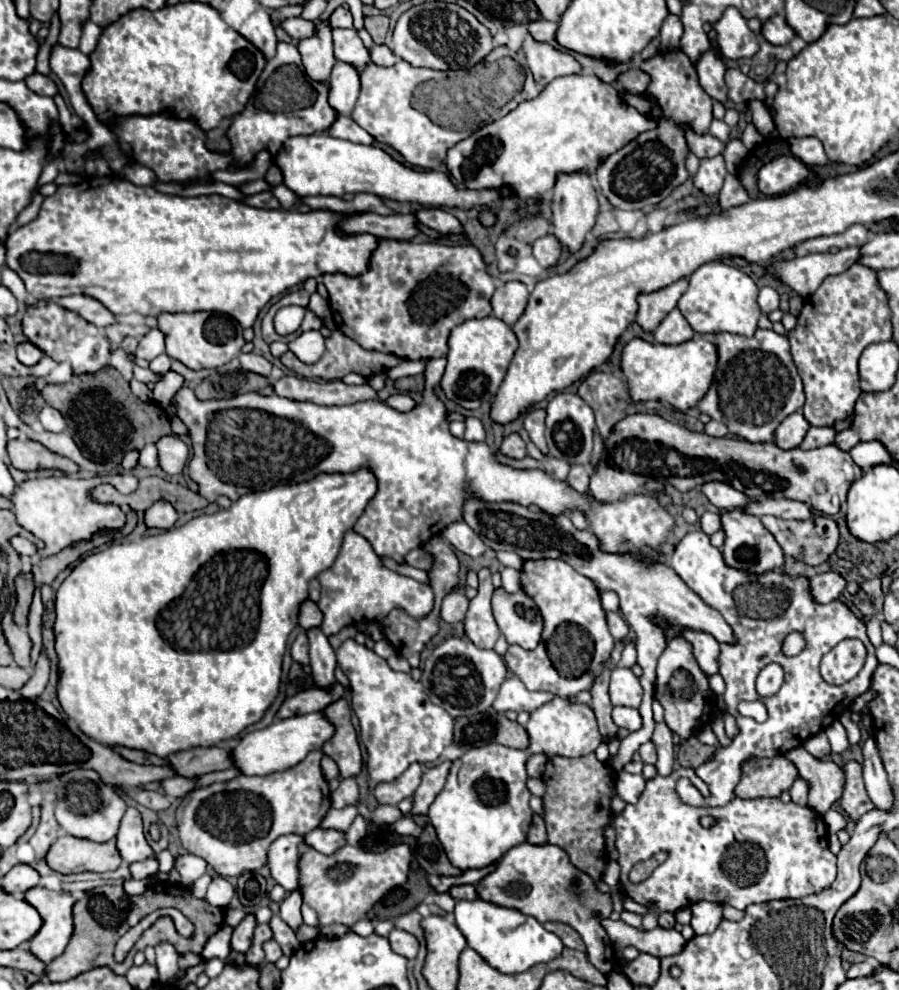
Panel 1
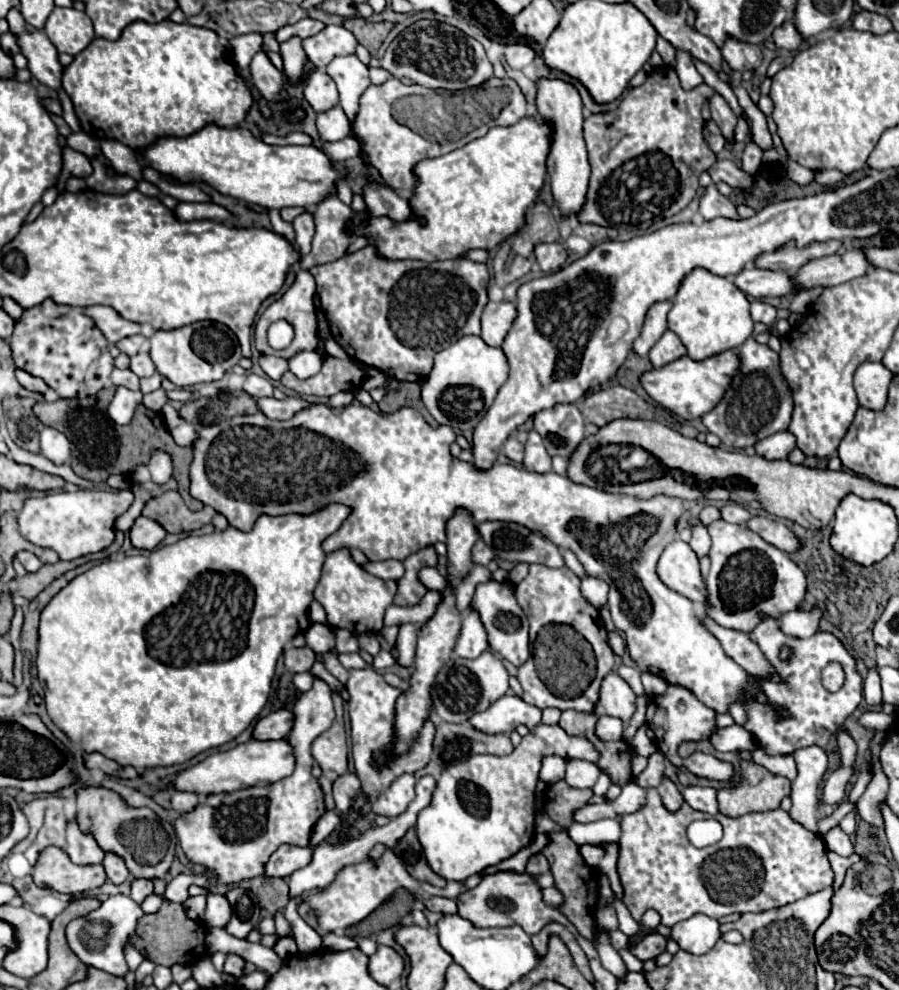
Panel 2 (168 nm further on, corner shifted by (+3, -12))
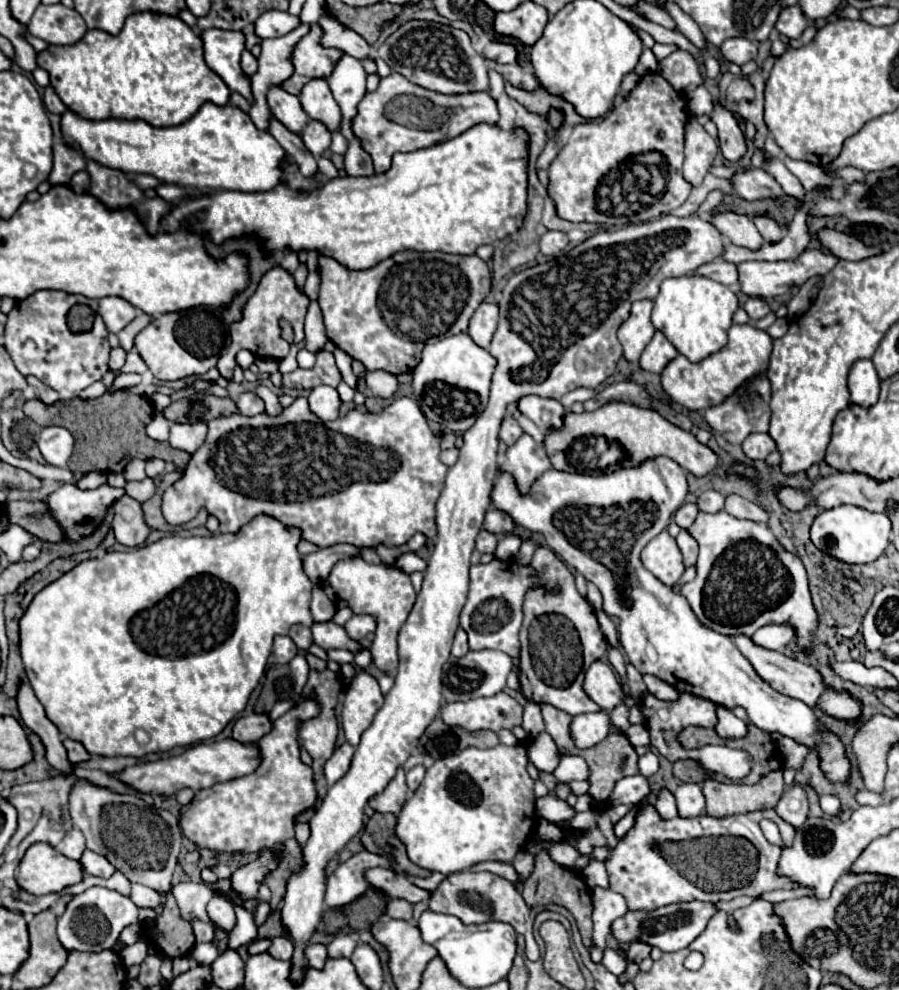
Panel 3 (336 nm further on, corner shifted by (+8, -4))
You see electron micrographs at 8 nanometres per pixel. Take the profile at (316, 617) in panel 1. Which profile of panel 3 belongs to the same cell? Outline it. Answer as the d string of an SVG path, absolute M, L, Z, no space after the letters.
M334 621L314 623L312 635L314 635L314 643L322 649L348 649L352 653L358 653L362 649L362 643L350 639L344 627L336 625Z

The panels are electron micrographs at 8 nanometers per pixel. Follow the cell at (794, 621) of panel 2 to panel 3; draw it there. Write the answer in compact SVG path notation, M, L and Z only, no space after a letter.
M766 625L752 635L754 645L772 651L782 651L792 639L794 639L794 629L790 625Z

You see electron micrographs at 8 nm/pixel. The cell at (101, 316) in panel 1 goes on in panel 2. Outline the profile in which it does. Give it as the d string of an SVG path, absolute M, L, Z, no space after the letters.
M93 305L93 307L85 307L85 315L93 317L97 329L101 329L101 333L105 335L105 339L109 343L117 343L125 337L137 335L141 333L141 325L123 319L117 311L113 311L111 307L105 305Z

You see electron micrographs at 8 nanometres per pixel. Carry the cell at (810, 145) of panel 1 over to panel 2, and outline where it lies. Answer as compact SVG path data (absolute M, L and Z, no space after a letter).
M815 171L815 181L821 185L835 185L843 179L845 175L841 171Z

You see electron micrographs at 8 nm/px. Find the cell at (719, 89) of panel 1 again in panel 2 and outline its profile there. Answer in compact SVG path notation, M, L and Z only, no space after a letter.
M715 93L715 95L709 99L709 109L711 109L713 121L719 125L721 133L725 135L725 139L733 139L733 129L735 129L737 117L733 115L731 107L727 105L727 101L725 101L719 93Z

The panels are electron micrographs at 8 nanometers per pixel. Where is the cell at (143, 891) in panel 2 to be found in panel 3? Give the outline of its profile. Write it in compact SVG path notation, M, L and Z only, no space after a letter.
M134 883L132 885L132 895L130 899L138 905L138 907L150 907L150 909L156 909L160 903L162 903L162 897L158 891L146 887L146 885L138 885Z

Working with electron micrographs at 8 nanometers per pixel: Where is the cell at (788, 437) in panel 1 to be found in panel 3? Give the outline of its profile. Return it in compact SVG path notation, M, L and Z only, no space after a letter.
M752 433L744 443L742 451L748 459L766 459L776 449L776 443L768 433Z

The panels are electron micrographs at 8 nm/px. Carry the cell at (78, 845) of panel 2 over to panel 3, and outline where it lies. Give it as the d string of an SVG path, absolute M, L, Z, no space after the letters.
M72 829L66 833L66 837L62 839L62 843L56 847L62 855L66 855L68 859L80 859L84 849L86 849L86 843L84 843L84 835L80 833L80 829Z

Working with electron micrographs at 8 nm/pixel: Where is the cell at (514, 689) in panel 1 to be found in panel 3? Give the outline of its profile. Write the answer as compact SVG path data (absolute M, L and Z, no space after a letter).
M498 693L494 697L470 699L466 703L446 703L442 707L442 719L446 725L464 727L472 733L480 729L498 733L500 729L514 729L522 723L522 707L510 695Z

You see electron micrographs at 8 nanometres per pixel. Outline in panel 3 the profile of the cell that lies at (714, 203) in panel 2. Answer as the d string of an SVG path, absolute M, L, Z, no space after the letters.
M718 213L718 215L710 215L708 221L718 229L718 233L726 241L734 245L740 245L746 249L760 249L760 245L764 243L756 225L748 217L742 217L736 213Z

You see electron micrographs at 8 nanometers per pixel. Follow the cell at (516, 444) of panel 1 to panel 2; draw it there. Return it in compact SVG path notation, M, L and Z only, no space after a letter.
M511 435L509 439L507 439L507 443L503 445L503 453L513 461L513 463L521 463L523 461L523 445L515 439L515 435Z

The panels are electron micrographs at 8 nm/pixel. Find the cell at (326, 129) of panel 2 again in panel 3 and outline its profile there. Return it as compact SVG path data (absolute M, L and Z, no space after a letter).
M310 121L306 125L306 129L302 131L302 141L304 141L304 147L314 155L314 157L320 157L328 147L330 147L330 137L332 133L318 121Z

